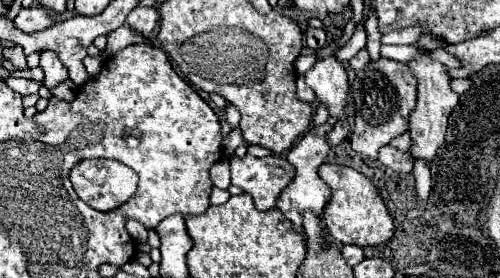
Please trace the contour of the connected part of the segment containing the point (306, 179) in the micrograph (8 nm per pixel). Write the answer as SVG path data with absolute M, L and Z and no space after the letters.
M328 123L316 127L316 129L308 129L304 133L304 137L290 149L288 153L288 161L296 167L296 175L294 175L294 181L282 191L280 199L278 199L278 209L284 213L284 217L288 217L292 221L292 229L302 233L304 241L308 243L308 237L304 233L304 225L302 225L302 217L304 217L304 211L312 211L316 213L320 219L322 219L322 213L326 209L326 203L330 201L330 189L328 185L320 179L318 175L318 167L324 163L330 147L326 143L326 133L330 131L332 127Z

